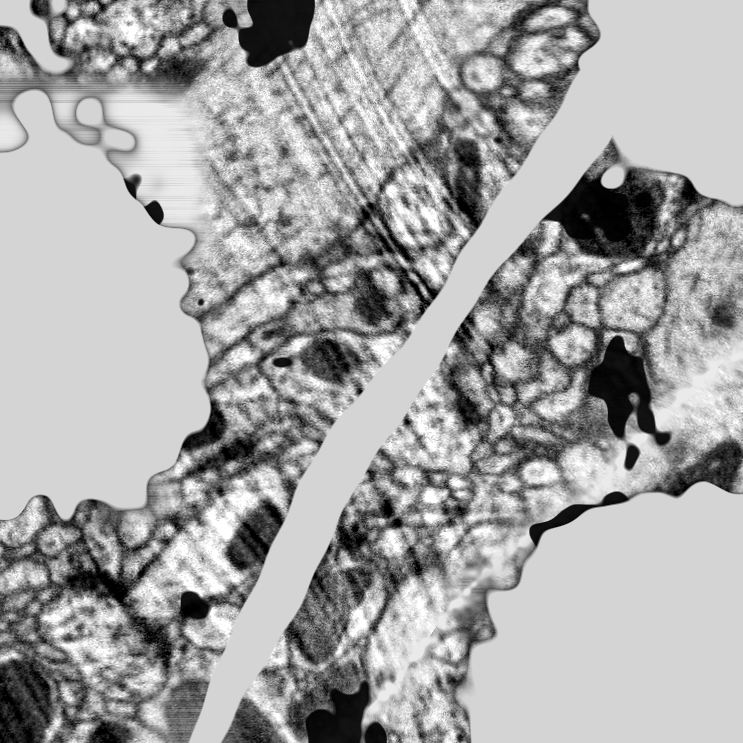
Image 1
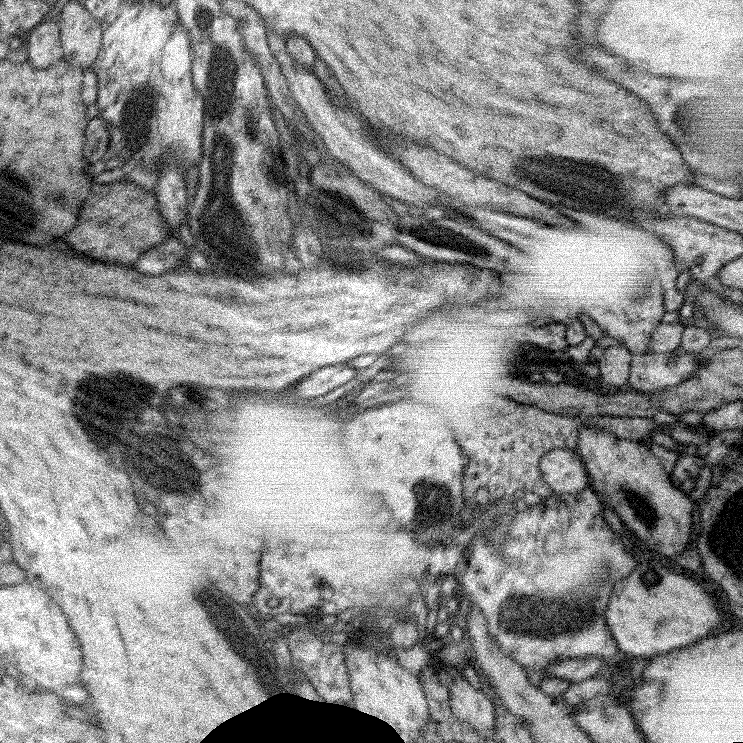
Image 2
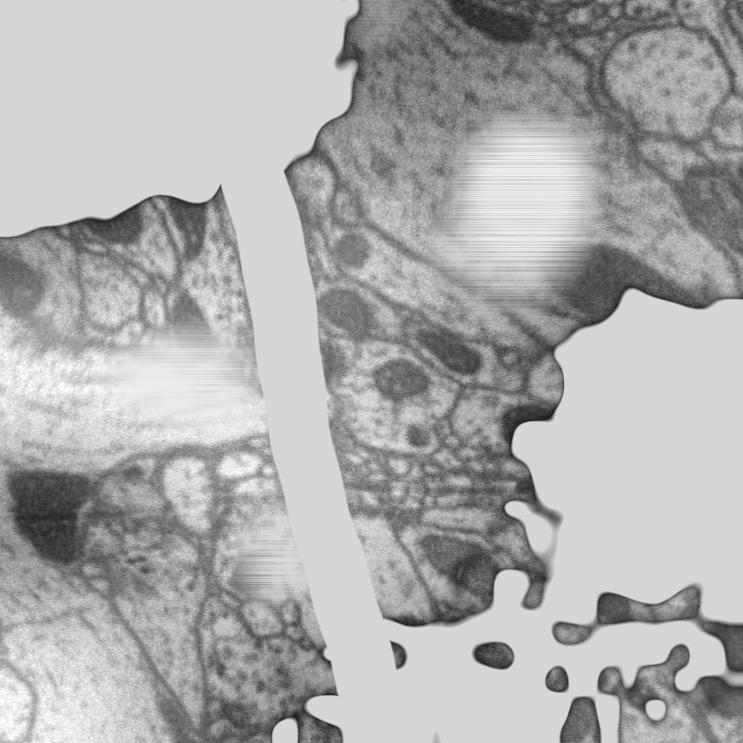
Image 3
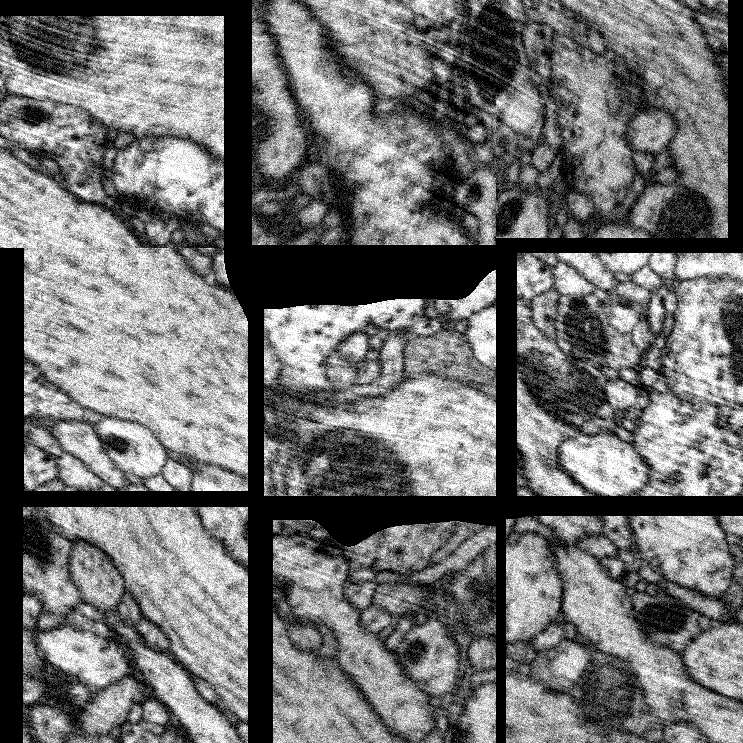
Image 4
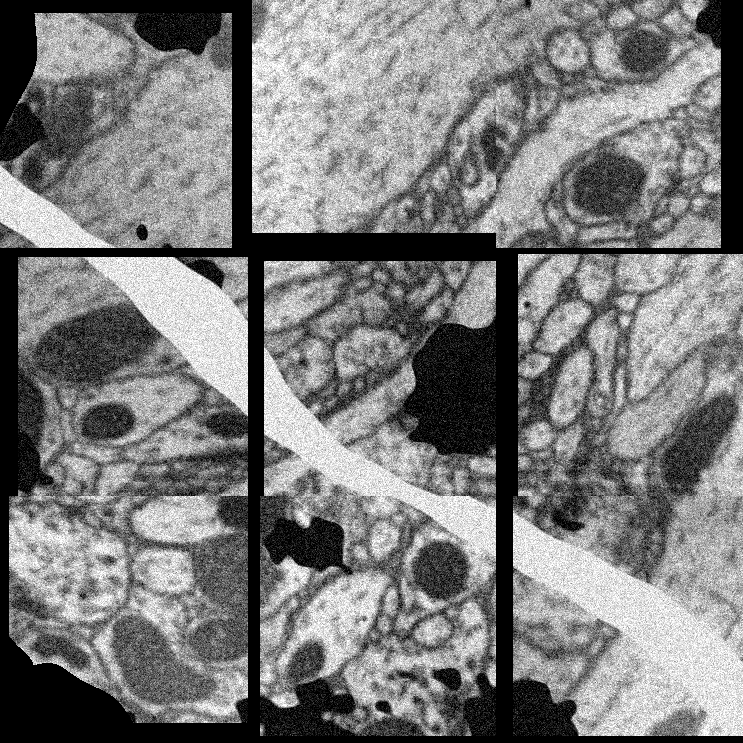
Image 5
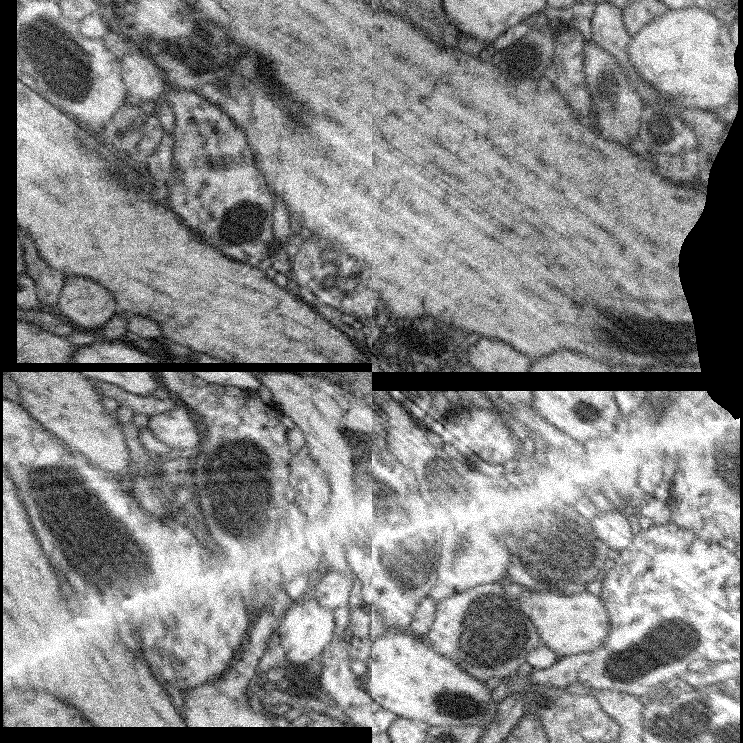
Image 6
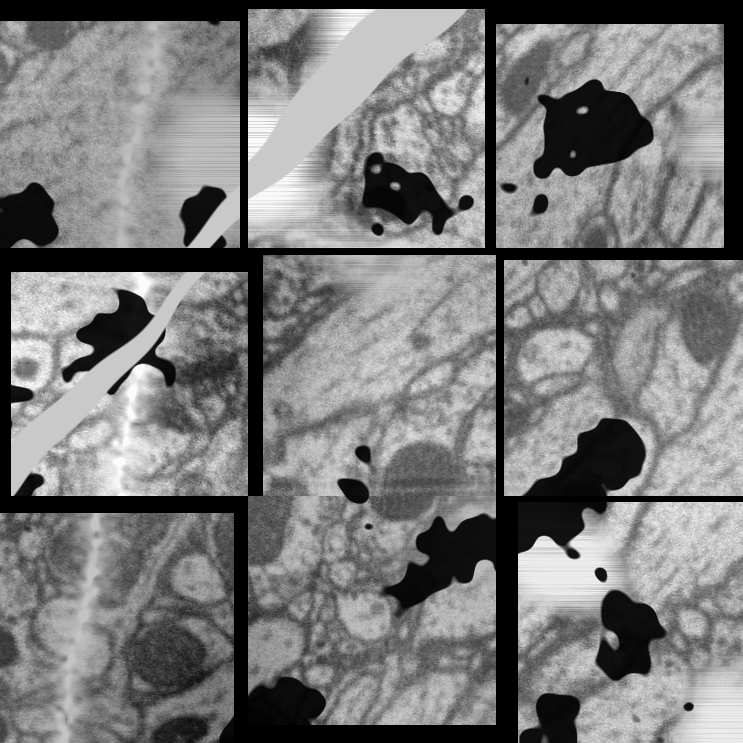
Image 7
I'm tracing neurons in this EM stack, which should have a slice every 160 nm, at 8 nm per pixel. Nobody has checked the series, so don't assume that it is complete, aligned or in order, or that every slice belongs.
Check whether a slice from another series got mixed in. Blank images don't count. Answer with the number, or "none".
none

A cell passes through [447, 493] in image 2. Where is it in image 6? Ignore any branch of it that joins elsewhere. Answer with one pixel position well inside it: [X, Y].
[412, 679]

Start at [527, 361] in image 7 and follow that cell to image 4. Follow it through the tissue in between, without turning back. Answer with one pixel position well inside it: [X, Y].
[98, 663]

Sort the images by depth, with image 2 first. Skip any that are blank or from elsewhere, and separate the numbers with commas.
2, 3, 1, 5, 6, 7, 4

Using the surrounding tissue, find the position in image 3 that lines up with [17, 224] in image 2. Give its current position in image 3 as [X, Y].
[19, 280]

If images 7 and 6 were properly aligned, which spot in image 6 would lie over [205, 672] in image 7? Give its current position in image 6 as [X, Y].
[459, 663]

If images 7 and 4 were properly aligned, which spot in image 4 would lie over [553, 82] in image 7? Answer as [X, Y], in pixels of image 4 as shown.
[320, 662]

